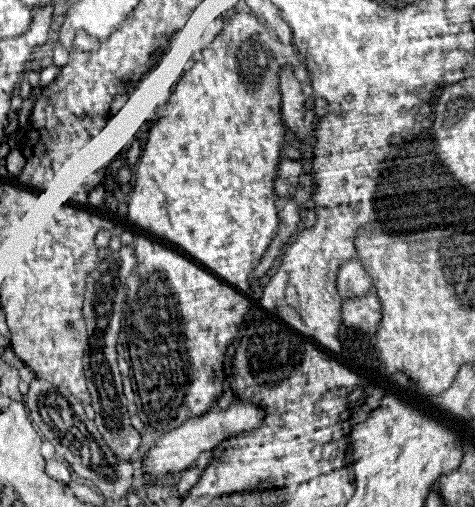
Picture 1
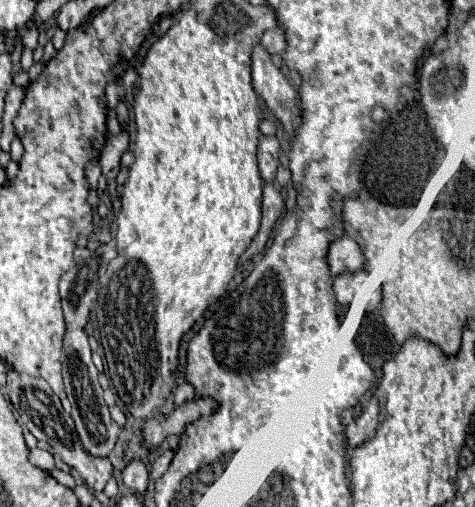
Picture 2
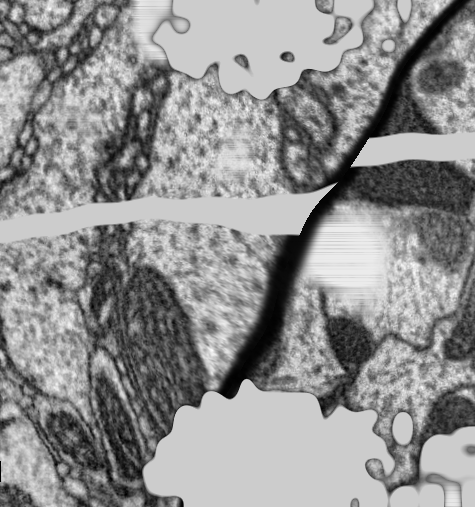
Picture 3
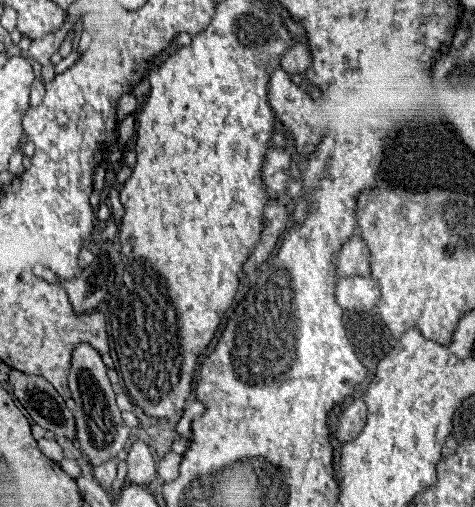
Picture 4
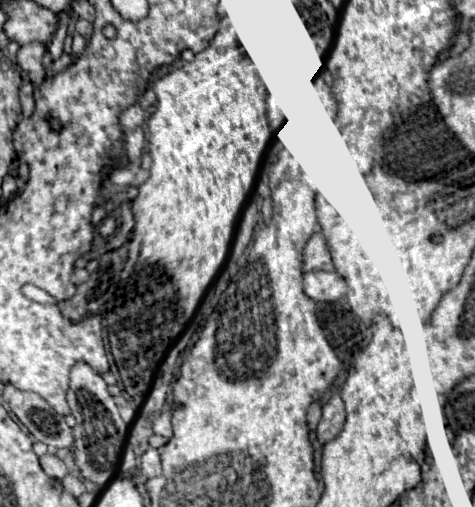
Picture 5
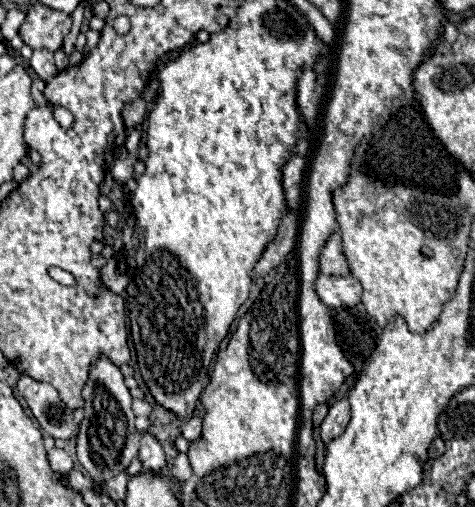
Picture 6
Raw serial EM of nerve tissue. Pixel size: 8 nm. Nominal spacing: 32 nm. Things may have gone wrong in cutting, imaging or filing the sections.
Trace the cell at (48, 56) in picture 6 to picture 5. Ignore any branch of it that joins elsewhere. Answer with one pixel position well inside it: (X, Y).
(31, 59)

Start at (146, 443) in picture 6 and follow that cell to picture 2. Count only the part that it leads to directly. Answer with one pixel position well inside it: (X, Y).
(135, 476)

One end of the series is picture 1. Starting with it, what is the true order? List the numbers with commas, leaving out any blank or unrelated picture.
1, 2, 3, 4, 5, 6

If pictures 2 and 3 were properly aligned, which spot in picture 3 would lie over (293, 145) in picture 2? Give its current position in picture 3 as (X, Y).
(325, 150)

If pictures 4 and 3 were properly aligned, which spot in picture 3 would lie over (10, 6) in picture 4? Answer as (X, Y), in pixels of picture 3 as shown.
(19, 0)

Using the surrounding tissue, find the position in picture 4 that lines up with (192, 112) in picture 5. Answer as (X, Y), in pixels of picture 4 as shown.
(182, 102)

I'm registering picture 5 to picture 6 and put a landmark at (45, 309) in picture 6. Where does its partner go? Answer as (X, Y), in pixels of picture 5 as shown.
(21, 325)

